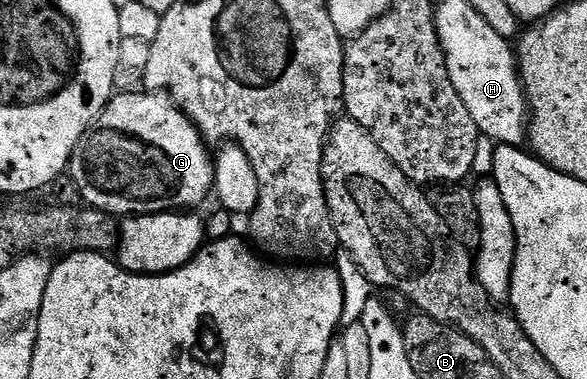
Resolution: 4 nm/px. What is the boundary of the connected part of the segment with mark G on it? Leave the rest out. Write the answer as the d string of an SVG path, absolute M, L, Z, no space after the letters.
M132 91L129 93L116 92L111 100L107 102L107 106L101 111L101 115L93 122L89 128L83 132L83 137L77 143L77 147L71 156L69 166L69 177L75 180L75 185L79 188L79 193L84 197L86 204L93 209L102 209L104 213L112 215L142 215L144 213L169 213L172 211L191 211L194 205L202 203L206 197L212 196L215 187L215 162L212 154L207 154L209 148L208 142L205 140L198 127L191 122L190 117L183 114L182 109L176 105L174 99L168 97L162 91Z

